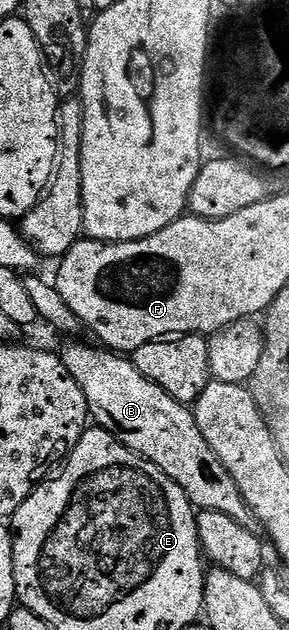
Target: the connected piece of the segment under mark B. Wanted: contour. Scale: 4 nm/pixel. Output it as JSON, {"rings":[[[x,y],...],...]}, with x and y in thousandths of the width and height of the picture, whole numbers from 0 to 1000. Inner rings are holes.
{"rings":[[[249,537],[239,546],[221,546],[201,552],[208,573],[242,587],[256,606],[284,613],[284,625],[298,625],[304,640],[304,659],[343,678],[363,679],[394,697],[439,708],[457,717],[481,721],[491,729],[519,732],[522,737],[543,737],[599,765],[619,771],[637,783],[651,786],[651,795],[682,808],[727,813],[765,813],[810,829],[865,840],[889,837],[893,827],[872,813],[872,805],[848,797],[810,759],[768,740],[754,721],[727,714],[713,695],[699,695],[699,683],[685,683],[685,670],[668,649],[647,641],[623,641],[561,613],[533,613],[519,600],[505,600],[481,587],[460,581],[453,570],[439,563],[405,562],[356,549],[336,549],[329,544],[287,546],[284,541]]]}

